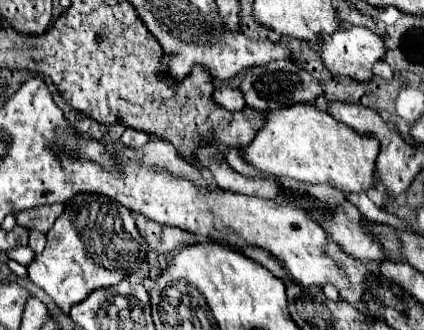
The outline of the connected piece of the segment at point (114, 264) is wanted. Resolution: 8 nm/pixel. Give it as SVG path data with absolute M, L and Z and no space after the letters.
M77 195L65 205L65 213L57 217L49 229L43 253L35 255L27 271L29 279L41 287L63 313L69 313L69 309L93 293L93 289L119 285L125 279L133 281L133 285L145 283L149 279L147 249L133 211L115 205L109 197Z

